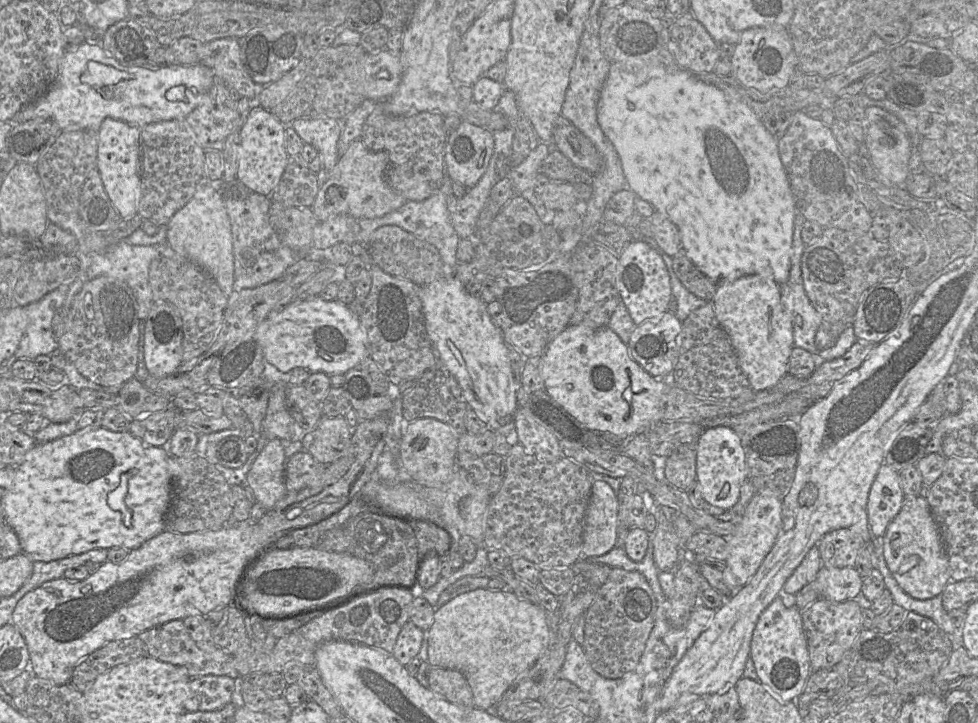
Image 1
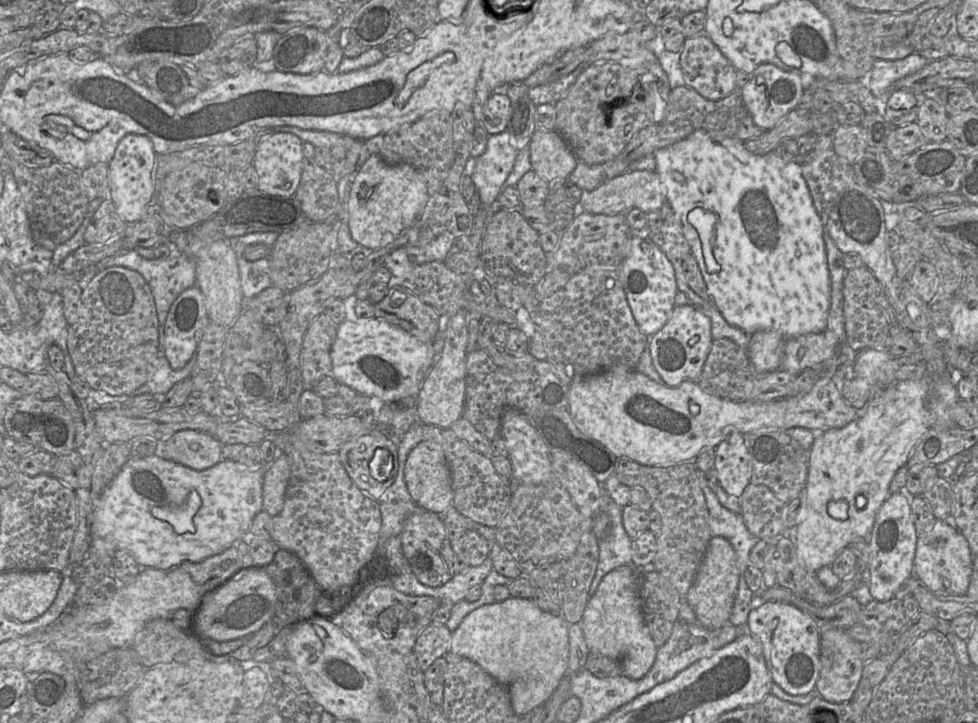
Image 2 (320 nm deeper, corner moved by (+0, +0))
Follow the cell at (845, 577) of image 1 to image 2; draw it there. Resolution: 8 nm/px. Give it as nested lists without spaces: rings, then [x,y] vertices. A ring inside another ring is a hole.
[[[905,491],[890,493],[876,515],[868,540],[869,591],[874,600],[889,601],[900,586],[913,575],[917,539],[910,496]]]

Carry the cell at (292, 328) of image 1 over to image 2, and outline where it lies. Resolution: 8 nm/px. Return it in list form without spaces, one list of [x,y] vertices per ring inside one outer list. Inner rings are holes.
[[[378,317],[358,318],[354,322],[344,320],[337,327],[330,351],[331,375],[338,383],[351,387],[359,394],[377,397],[386,404],[413,401],[434,364],[431,343],[422,342]]]

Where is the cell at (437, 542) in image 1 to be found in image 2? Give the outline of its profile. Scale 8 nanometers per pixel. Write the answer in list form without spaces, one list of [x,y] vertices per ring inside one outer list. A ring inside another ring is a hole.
[[[278,548],[271,563],[263,568],[275,583],[277,600],[271,617],[264,625],[245,644],[229,653],[238,661],[253,659],[254,653],[268,644],[284,627],[315,615],[315,605],[322,592],[303,562],[291,551]]]

